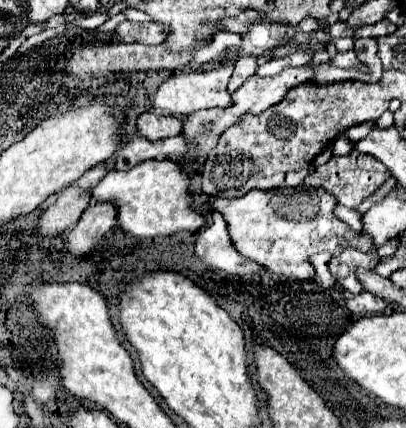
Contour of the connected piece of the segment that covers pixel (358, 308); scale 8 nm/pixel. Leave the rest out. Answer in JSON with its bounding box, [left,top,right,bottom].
[350,291,388,317]

